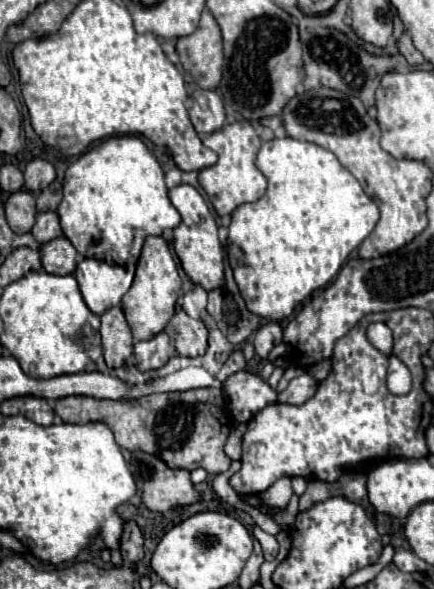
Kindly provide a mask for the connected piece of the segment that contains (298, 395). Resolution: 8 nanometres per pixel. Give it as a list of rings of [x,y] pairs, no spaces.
[[[303,373],[291,379],[289,387],[279,395],[279,401],[289,405],[303,405],[307,399],[313,397],[315,391],[317,391],[317,381],[309,373]]]

